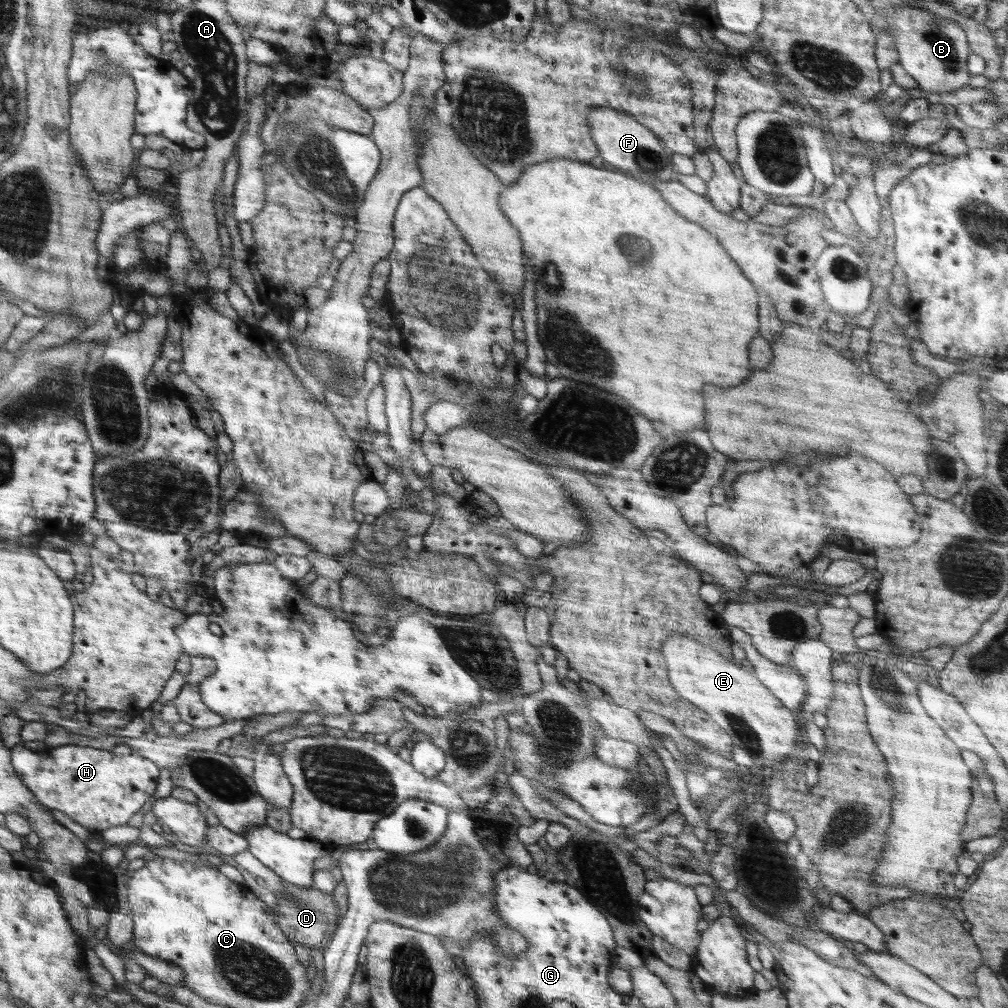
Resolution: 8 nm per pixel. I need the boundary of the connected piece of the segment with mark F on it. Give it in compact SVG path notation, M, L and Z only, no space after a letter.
M594 108L587 116L592 140L597 146L600 158L604 158L614 168L620 168L639 181L653 184L673 179L671 153L648 128L623 111L610 108Z

